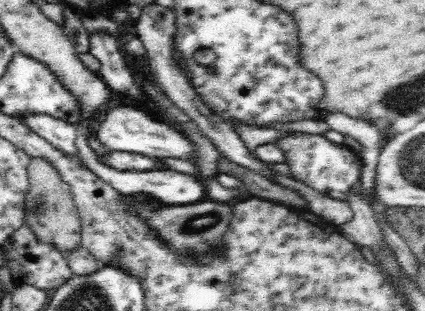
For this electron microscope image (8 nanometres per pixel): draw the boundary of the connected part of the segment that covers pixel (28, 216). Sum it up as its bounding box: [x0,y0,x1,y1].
[23,158,81,254]

